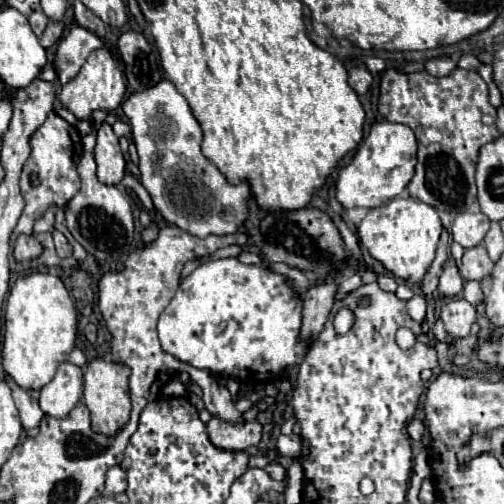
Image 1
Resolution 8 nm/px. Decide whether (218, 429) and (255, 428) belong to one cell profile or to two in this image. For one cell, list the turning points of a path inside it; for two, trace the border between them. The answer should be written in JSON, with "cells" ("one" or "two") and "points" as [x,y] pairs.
{"cells":"one","points":[[248,427],[255,427]]}

